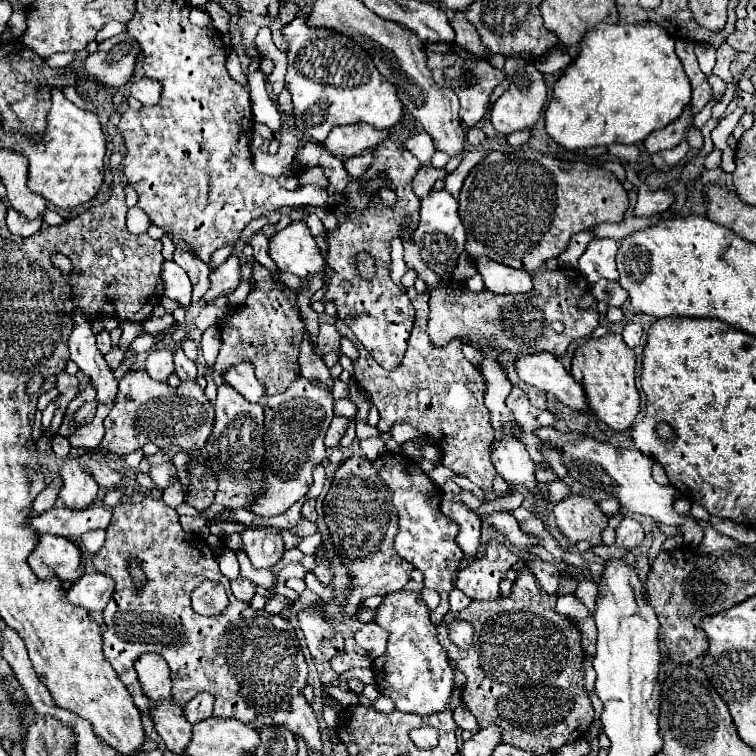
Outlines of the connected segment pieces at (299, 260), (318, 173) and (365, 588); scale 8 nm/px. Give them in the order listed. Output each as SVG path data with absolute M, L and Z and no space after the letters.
M293 221L269 239L269 257L281 271L311 279L323 269L321 251L305 221Z
M303 167L303 169L299 169L297 179L299 179L299 185L315 183L315 185L319 185L323 189L329 187L329 181L327 181L327 177L325 177L325 173L323 173L321 167Z
M349 457L335 473L331 489L323 501L323 513L337 551L345 557L353 577L345 613L357 611L357 605L371 595L389 595L405 587L411 579L413 565L397 555L393 539L397 533L397 513L391 503L391 493L385 489L375 467L363 457Z

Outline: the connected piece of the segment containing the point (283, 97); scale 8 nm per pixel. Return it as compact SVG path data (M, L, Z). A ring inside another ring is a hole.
M283 89L283 91L281 91L281 95L279 95L279 109L281 109L281 113L283 113L283 115L287 115L287 117L293 117L291 93L289 93L287 89Z

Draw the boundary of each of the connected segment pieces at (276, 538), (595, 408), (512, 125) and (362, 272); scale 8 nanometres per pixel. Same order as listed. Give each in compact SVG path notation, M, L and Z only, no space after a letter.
M267 527L267 529L249 529L241 533L245 553L255 567L275 567L283 557L283 553L287 551L279 531L281 529L277 527Z
M619 333L583 341L573 357L571 375L583 385L591 411L613 431L631 427L639 413L639 393L635 387L635 351L627 347Z
M507 57L503 71L507 75L507 79L509 79L509 89L493 105L493 127L499 133L509 135L509 133L513 133L517 129L533 127L537 123L537 119L541 115L541 109L545 105L545 99L547 99L547 87L545 87L543 75L535 69L533 63L527 63L525 59Z
M363 251L363 253L359 253L355 259L357 259L355 269L359 271L359 277L361 277L361 279L365 279L365 281L371 281L371 279L373 279L373 275L375 275L373 259L371 259L365 251Z

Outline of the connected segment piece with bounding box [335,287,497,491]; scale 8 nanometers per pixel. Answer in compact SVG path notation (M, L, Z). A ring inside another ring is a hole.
M415 287L407 289L407 295L415 309L415 325L409 337L409 345L405 357L399 367L393 371L385 371L377 365L377 361L365 351L365 347L355 340L355 335L345 327L343 321L335 321L342 337L354 340L361 351L361 357L355 363L355 381L361 389L365 389L371 397L371 403L379 409L381 421L377 429L387 433L395 421L405 421L425 433L425 437L443 453L443 465L453 469L459 475L465 475L481 489L493 487L495 469L491 457L487 455L493 429L489 425L489 409L483 405L485 381L481 369L471 365L463 351L461 343L451 343L445 349L429 347L427 337L427 319L429 319L429 291L415 291Z

